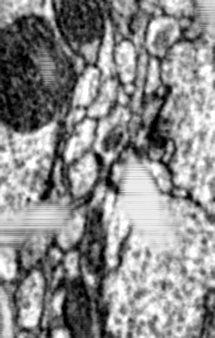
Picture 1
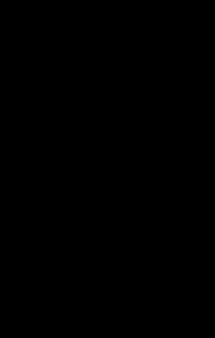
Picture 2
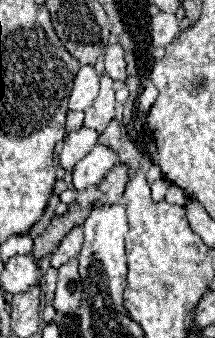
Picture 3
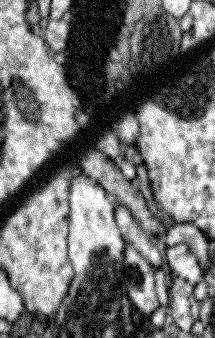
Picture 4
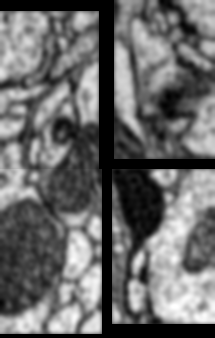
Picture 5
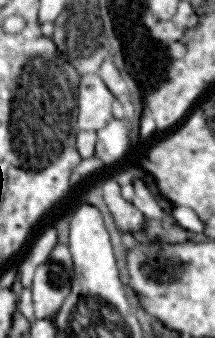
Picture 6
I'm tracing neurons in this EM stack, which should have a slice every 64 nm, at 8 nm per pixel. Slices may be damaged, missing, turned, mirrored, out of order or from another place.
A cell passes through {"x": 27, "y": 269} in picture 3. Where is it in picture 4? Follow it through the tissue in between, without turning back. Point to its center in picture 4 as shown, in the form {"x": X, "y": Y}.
{"x": 183, "y": 265}

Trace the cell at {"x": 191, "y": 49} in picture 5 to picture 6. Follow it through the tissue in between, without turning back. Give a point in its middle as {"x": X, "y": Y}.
{"x": 145, "y": 203}

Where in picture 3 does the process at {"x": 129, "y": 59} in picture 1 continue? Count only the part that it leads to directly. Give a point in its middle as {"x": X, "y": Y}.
{"x": 115, "y": 65}

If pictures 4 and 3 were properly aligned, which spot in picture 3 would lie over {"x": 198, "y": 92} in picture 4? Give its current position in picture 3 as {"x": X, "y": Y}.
{"x": 2, "y": 115}

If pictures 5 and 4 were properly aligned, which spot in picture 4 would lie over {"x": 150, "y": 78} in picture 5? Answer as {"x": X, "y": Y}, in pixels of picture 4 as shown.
{"x": 53, "y": 230}

